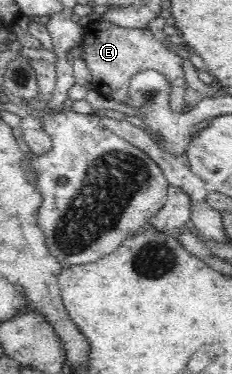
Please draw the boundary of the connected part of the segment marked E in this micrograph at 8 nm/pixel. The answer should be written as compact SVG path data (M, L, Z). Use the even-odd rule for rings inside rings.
M101 19L85 28L81 41L83 49L81 58L84 59L92 75L95 89L104 96L115 101L126 103L128 99L128 83L136 73L146 69L155 69L167 76L170 81L169 106L173 111L186 110L185 89L187 81L183 73L183 57L173 52L167 43L157 40L149 28L130 29L114 25Z

